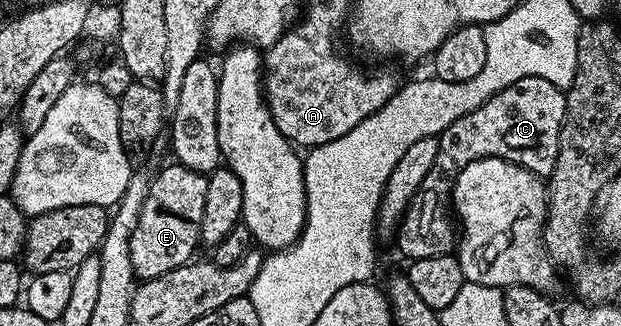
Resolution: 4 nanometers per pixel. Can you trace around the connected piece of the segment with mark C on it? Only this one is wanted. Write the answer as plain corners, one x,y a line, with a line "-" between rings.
522,78
485,100
481,108
461,116
461,120
453,120
453,124
438,135
437,159
397,231
400,252
412,262
447,255
456,249
457,228
449,211
450,195
454,178
469,163
483,158
503,158
534,174
549,176
557,164
559,133
565,115
567,95
560,87
544,78

